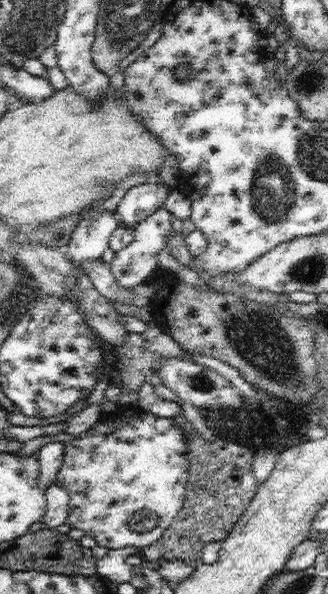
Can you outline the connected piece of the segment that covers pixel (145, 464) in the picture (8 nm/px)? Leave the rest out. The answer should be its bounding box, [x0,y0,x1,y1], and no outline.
[52,404,191,550]

